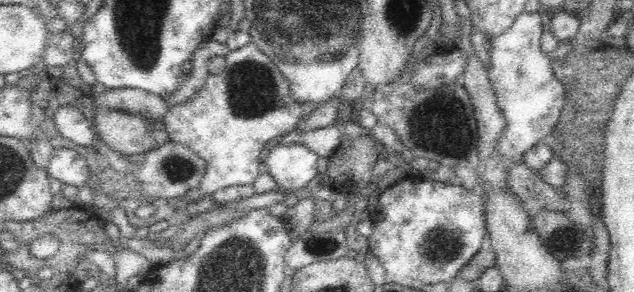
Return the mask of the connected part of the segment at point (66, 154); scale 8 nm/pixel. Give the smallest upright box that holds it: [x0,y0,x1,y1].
[45,147,91,189]

